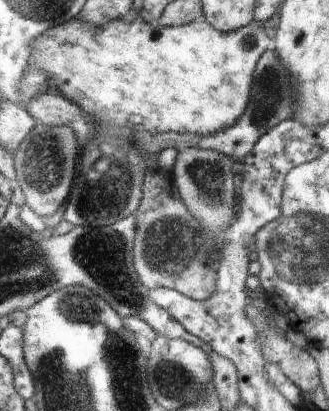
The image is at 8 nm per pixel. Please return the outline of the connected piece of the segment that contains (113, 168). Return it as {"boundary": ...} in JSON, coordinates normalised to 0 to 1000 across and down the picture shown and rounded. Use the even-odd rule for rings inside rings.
{"boundary":[[[234,41],[228,49],[210,49],[179,63],[167,63],[161,73],[137,80],[119,92],[106,107],[106,124],[91,144],[91,161],[119,161],[128,173],[137,170],[152,192],[176,207],[185,231],[128,229],[116,243],[76,258],[125,302],[146,307],[210,307],[228,326],[240,328],[240,343],[258,353],[252,367],[249,421],[237,426],[228,443],[228,465],[216,470],[216,494],[204,491],[198,504],[198,538],[222,543],[222,547],[252,547],[271,543],[289,555],[319,552],[340,543],[359,540],[365,533],[398,526],[410,511],[429,499],[435,472],[435,431],[441,426],[441,394],[456,418],[480,411],[480,380],[486,367],[508,360],[535,363],[541,370],[568,360],[617,360],[620,365],[666,367],[702,384],[739,387],[763,367],[772,365],[775,348],[796,336],[812,319],[830,316],[848,299],[891,292],[897,280],[897,192],[884,182],[884,173],[866,163],[866,153],[848,144],[842,124],[833,117],[805,129],[805,119],[818,114],[818,90],[799,71],[799,54],[772,51],[748,66],[733,66],[717,75],[672,78],[657,68],[641,66],[638,56],[614,49],[581,54],[553,63],[489,63],[468,61],[459,51],[441,51],[429,41],[386,49],[347,49],[343,54],[319,56],[313,66],[277,66],[264,54],[255,54]]]}

